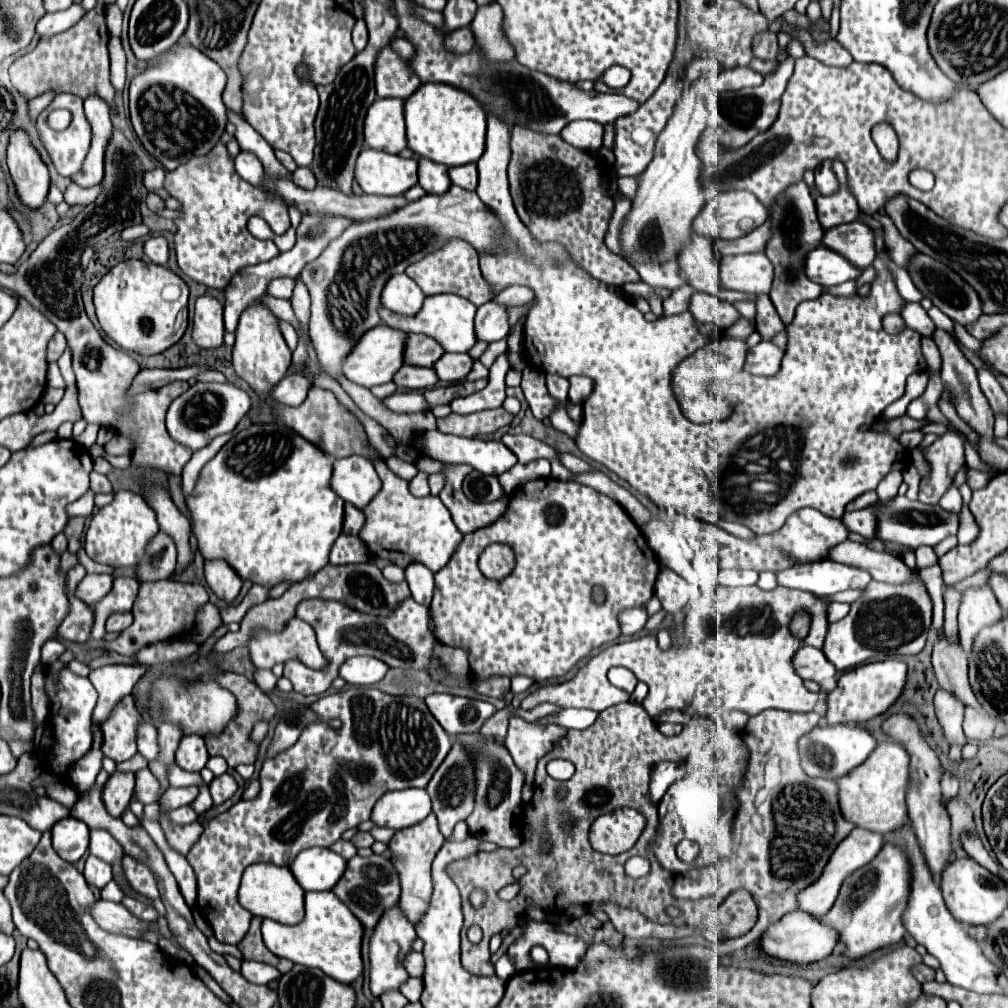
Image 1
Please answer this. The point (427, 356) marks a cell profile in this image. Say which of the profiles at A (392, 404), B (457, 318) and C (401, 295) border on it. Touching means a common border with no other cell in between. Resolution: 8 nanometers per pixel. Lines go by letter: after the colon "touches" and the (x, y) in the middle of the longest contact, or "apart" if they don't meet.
A: apart
B: touches (431, 337)
C: apart

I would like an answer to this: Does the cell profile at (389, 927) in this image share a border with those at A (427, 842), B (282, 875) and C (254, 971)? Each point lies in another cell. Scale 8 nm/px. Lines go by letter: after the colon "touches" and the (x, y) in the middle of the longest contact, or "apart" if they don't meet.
A: touches (405, 916)
B: apart
C: apart

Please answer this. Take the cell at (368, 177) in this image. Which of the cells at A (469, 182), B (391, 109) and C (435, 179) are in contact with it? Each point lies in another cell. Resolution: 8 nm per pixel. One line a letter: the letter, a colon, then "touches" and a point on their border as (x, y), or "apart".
A: apart
B: touches (382, 150)
C: touches (417, 171)

